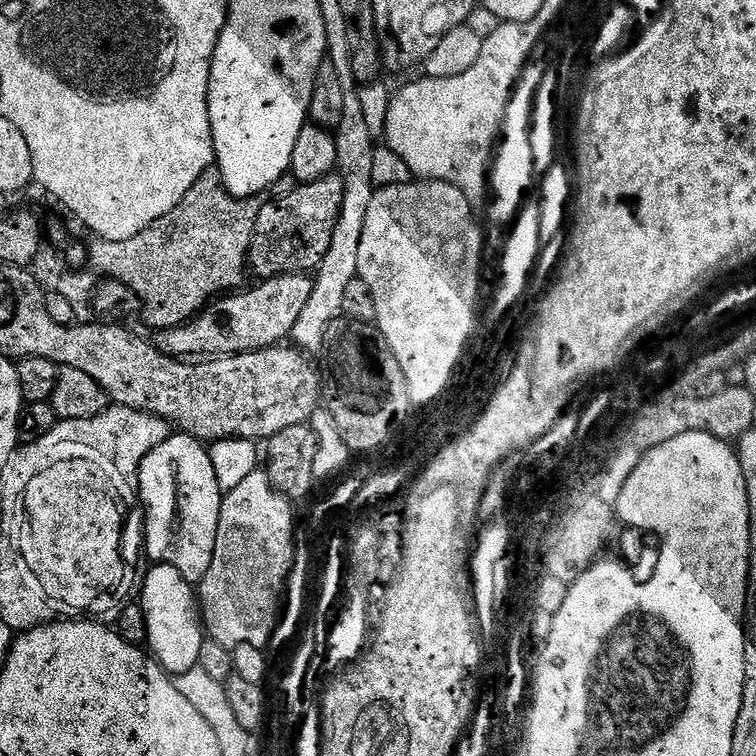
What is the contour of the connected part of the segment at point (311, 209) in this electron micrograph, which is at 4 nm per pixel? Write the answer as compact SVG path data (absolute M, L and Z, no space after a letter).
M333 174L318 182L296 184L293 189L277 200L265 199L260 206L258 222L254 222L248 264L251 275L253 272L260 280L291 272L311 273L320 267L322 258L326 258L326 250L330 250L330 238L334 238L334 226L338 226L344 177Z

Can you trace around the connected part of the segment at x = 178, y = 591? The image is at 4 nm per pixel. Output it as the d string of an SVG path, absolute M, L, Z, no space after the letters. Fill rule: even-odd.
M153 563L151 567L148 577L145 580L143 577L138 597L139 606L146 614L147 647L156 663L165 672L173 677L181 676L186 670L199 665L202 646L206 639L198 596L193 585L188 584L186 578L182 578L182 574L174 570L174 566Z

